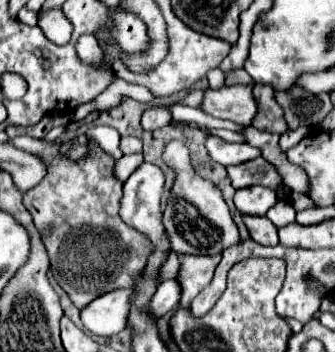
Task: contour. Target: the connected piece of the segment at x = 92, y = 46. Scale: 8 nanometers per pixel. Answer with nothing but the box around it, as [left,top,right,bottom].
[76,35,102,65]

